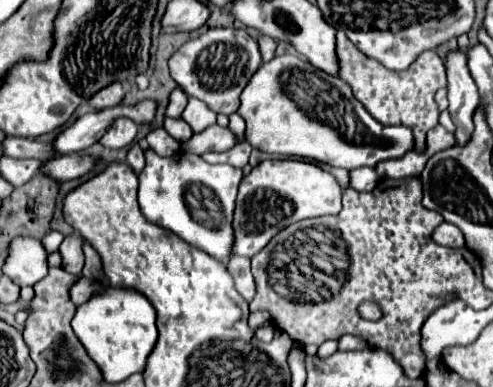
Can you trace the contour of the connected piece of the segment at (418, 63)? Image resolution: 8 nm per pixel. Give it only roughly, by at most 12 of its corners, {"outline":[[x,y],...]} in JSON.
{"outline":[[338,31],[340,79],[382,125],[438,125],[436,51],[390,71]]}

